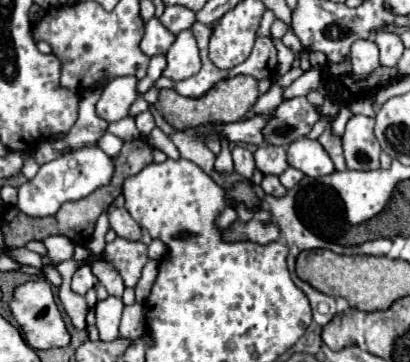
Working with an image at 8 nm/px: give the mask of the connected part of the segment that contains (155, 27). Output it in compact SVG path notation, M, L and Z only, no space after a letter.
M152 17L148 23L146 23L146 31L144 31L144 39L140 43L140 49L154 57L154 55L160 55L160 53L166 53L170 49L170 45L174 43L174 35L160 23L158 17Z

